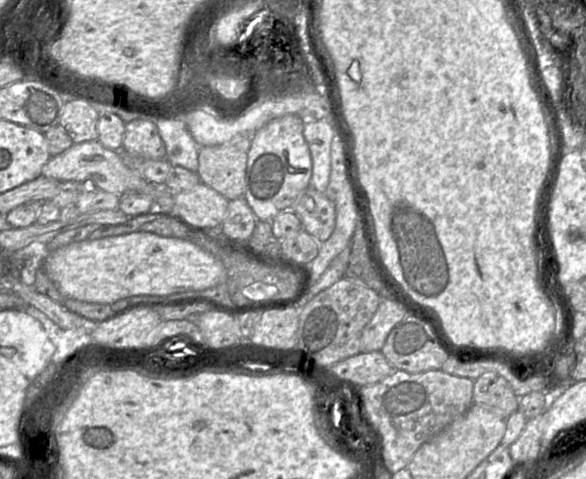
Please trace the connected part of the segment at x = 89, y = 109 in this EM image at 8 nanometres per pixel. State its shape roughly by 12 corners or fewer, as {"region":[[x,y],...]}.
{"region":[[89,102],[64,103],[59,125],[76,144],[98,140],[99,114]]}

